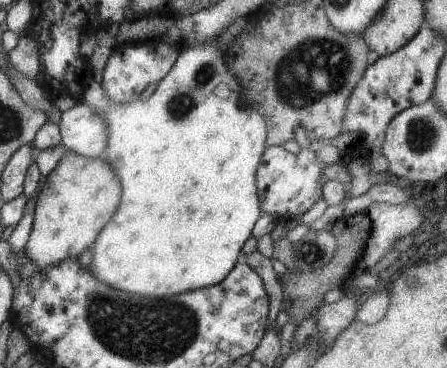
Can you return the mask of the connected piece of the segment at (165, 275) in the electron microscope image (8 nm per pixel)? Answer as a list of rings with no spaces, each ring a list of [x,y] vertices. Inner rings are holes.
[[[216,38],[206,44],[197,44],[186,48],[182,52],[182,59],[177,60],[167,75],[158,83],[150,97],[146,99],[135,98],[130,102],[114,103],[106,96],[105,89],[101,84],[90,81],[86,91],[83,93],[83,102],[93,108],[93,111],[101,116],[101,119],[108,124],[108,142],[100,159],[104,160],[116,173],[120,181],[121,195],[117,210],[109,222],[93,242],[90,249],[92,261],[88,271],[105,284],[107,287],[114,287],[116,291],[128,293],[128,295],[142,295],[150,299],[158,297],[168,298],[175,294],[195,291],[206,288],[219,282],[229,275],[241,257],[241,248],[245,241],[251,237],[251,232],[256,220],[261,214],[260,194],[257,191],[256,176],[257,168],[260,166],[261,155],[266,149],[266,120],[258,108],[248,108],[240,103],[241,89],[237,85],[236,77],[228,71],[226,65],[226,53],[216,47]]]

